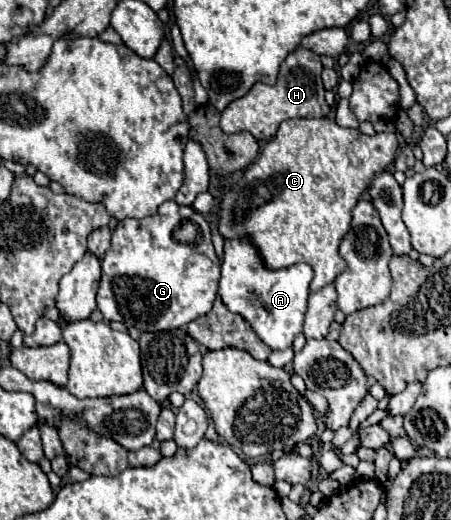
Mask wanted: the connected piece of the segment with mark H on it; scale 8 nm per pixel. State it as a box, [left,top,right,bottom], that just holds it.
[220,48,330,142]

